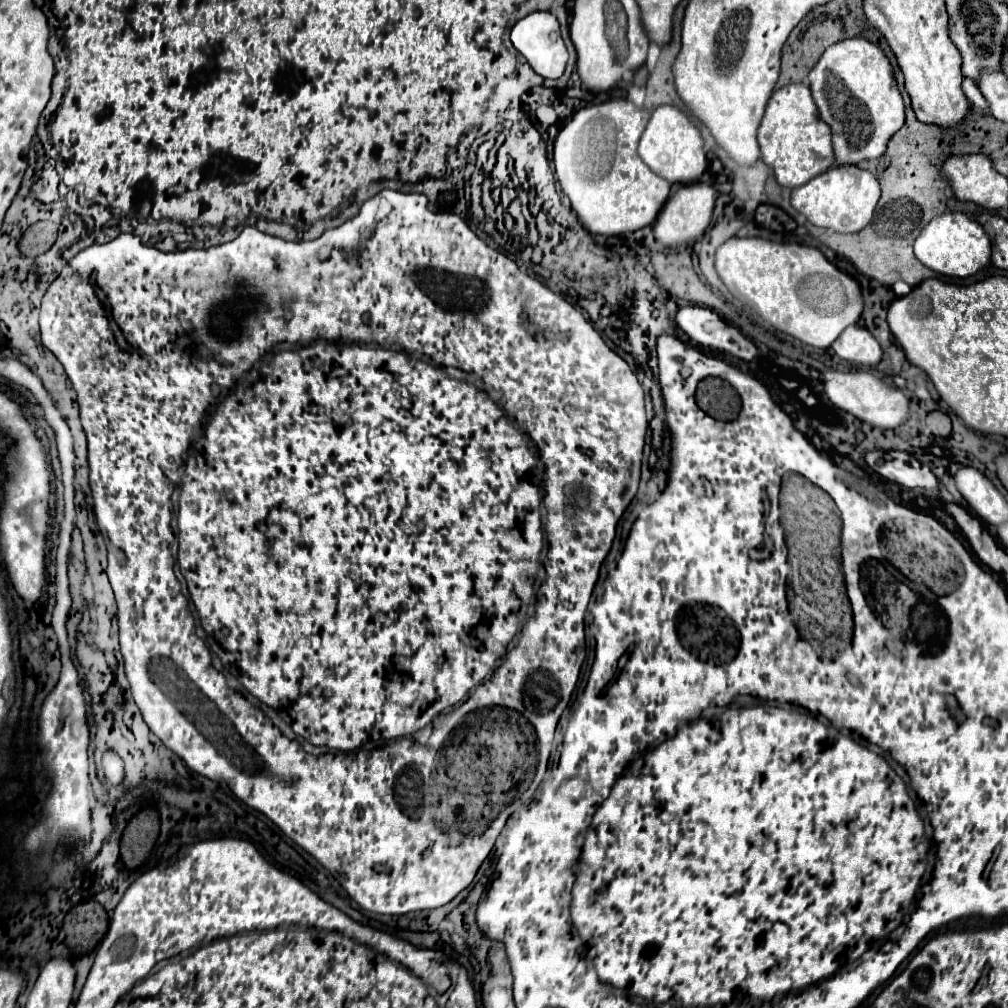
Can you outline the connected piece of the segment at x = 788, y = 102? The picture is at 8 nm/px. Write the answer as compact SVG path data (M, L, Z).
M806 84L784 86L772 94L758 128L758 144L762 162L774 168L780 186L802 186L834 164L830 126L820 120L812 92Z

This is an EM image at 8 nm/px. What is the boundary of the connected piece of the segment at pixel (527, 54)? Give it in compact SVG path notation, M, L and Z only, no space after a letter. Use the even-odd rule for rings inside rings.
M532 12L518 20L510 32L510 40L514 48L528 60L532 70L542 78L560 78L564 74L568 62L568 50L560 36L560 24L550 12Z

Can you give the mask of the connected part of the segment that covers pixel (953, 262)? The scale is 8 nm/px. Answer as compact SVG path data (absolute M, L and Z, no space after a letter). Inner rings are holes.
M944 212L932 218L914 242L914 256L930 270L950 276L950 278L968 278L976 274L990 260L990 238L984 234L984 228L962 212Z

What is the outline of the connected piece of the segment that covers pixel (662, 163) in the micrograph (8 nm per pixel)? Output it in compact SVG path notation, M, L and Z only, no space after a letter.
M662 104L652 112L650 122L640 138L638 156L656 174L660 174L662 178L666 178L672 184L696 182L702 176L702 172L706 170L706 152L704 152L704 142L702 142L700 130L690 122L690 118L682 110L678 110L676 106L670 106L670 104Z

